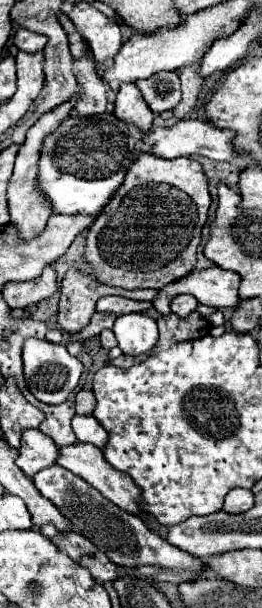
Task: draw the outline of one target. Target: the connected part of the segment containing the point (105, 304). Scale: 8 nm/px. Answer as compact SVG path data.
M101 297L97 301L97 311L111 311L111 313L145 313L149 311L153 305L149 301L133 301L133 299L125 299L125 297Z

